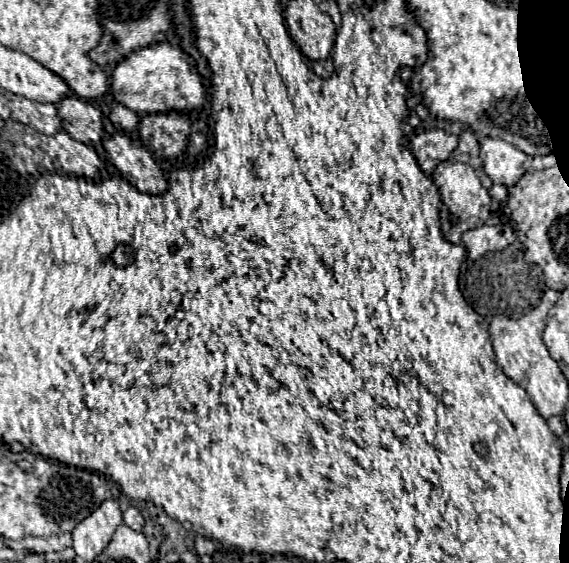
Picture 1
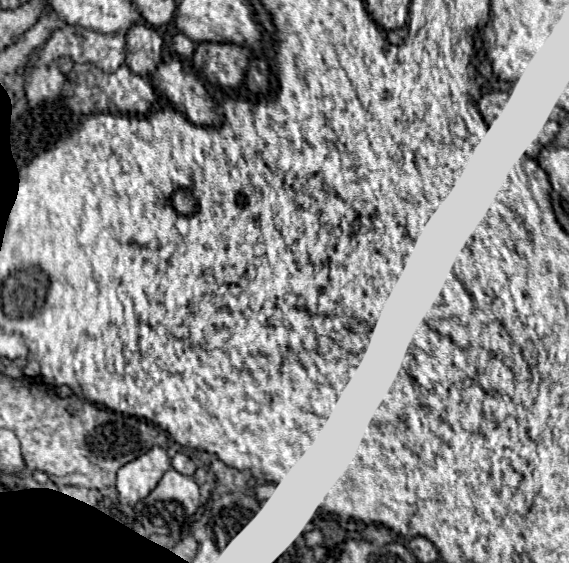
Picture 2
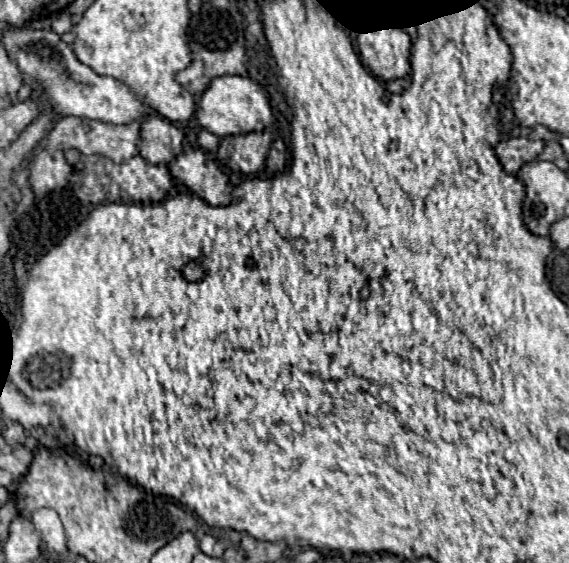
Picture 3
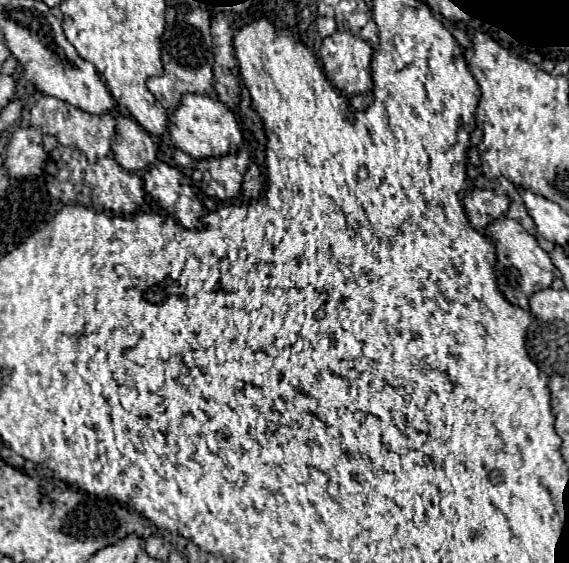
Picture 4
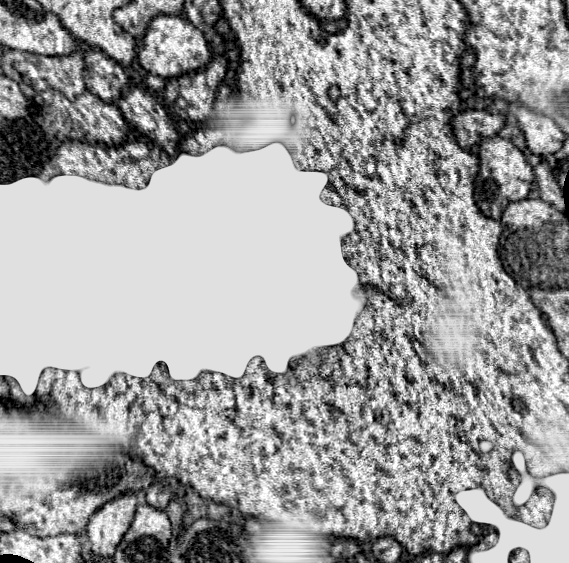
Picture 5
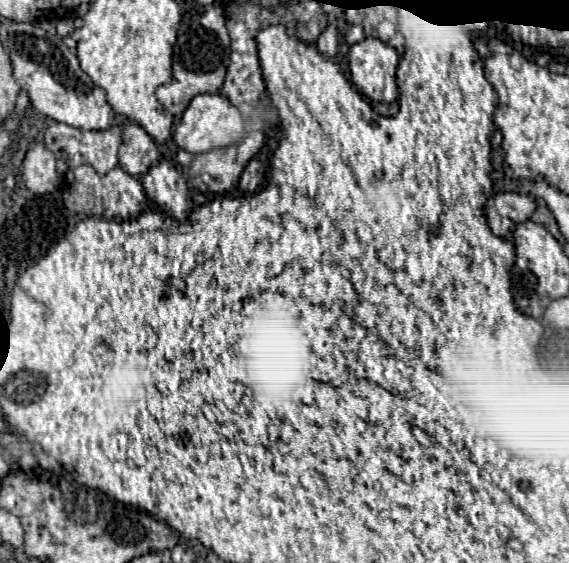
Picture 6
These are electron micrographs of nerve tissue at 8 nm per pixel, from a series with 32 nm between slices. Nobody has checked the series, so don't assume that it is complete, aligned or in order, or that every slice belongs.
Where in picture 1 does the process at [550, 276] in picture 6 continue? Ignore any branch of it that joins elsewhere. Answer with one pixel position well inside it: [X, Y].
[465, 205]

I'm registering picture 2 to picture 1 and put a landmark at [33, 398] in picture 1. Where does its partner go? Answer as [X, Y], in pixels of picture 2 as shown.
[89, 335]

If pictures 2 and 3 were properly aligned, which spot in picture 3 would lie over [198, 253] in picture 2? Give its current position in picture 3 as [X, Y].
[211, 317]

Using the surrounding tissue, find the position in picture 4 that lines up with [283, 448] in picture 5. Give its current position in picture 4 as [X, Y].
[271, 502]

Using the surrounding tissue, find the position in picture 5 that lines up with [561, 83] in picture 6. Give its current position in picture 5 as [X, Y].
[539, 3]

